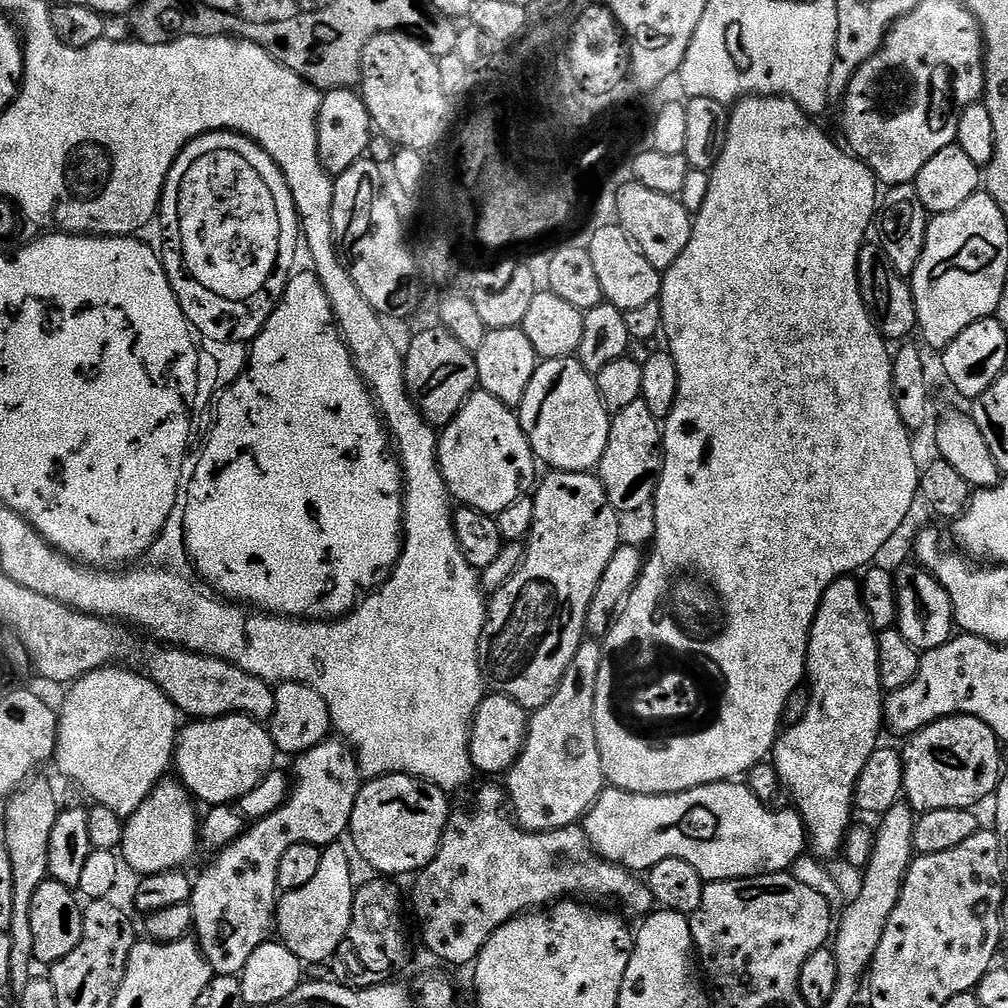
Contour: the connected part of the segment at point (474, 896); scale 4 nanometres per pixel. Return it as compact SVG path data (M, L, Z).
M488 784L485 788L478 789L465 808L451 809L436 857L420 869L415 880L412 908L416 911L417 922L420 923L420 936L424 939L425 946L438 959L445 960L448 964L471 965L480 957L482 946L486 946L494 930L498 930L515 916L539 910L565 898L575 898L580 902L617 900L624 904L625 913L648 914L654 908L647 883L629 869L619 868L609 860L603 860L592 849L592 843L583 827L559 828L557 832L525 832L517 826L506 807L505 789L496 784Z

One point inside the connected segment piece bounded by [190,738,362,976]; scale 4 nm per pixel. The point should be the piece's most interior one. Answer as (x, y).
(234, 901)

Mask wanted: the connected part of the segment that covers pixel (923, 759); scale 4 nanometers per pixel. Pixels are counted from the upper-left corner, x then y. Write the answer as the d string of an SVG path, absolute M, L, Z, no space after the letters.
M947 716L907 737L904 757L904 795L913 813L955 808L975 809L979 800L995 793L1000 784L1000 739L986 722L966 716Z

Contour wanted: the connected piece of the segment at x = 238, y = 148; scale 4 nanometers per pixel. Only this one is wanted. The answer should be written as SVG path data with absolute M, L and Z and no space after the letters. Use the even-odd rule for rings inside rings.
M208 132L191 140L181 150L166 178L159 212L168 212L168 218L174 218L176 214L182 216L182 224L170 224L172 230L170 226L158 226L159 231L162 234L184 232L190 268L196 278L206 284L206 288L192 288L186 292L186 314L216 340L237 340L263 329L284 296L280 288L284 284L284 276L288 276L288 264L292 264L292 248L300 225L300 215L296 212L290 186L270 154L263 152L253 140L236 132ZM218 210L228 210L228 218L232 220L232 232L228 232L228 236L224 234L224 240L218 240L214 226L208 226L206 222L206 218L216 218Z

